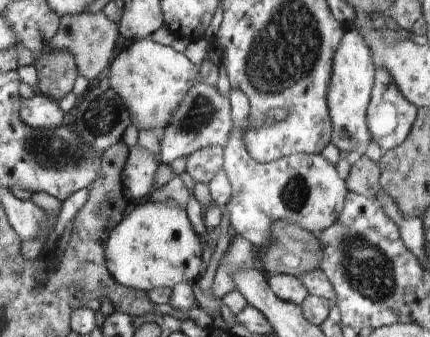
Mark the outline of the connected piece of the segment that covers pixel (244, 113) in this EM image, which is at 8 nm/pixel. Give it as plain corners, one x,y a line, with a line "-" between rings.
231,88
228,100
234,128
223,148
222,168
232,186
232,195
225,208
229,210
233,232
257,247
265,247
269,244
271,223
275,221
289,221
316,235
328,229
339,216
349,192
346,181
339,178
336,166
321,154
311,153
287,155
270,163
257,162
247,152
242,139
242,122
247,121
250,111
247,95

